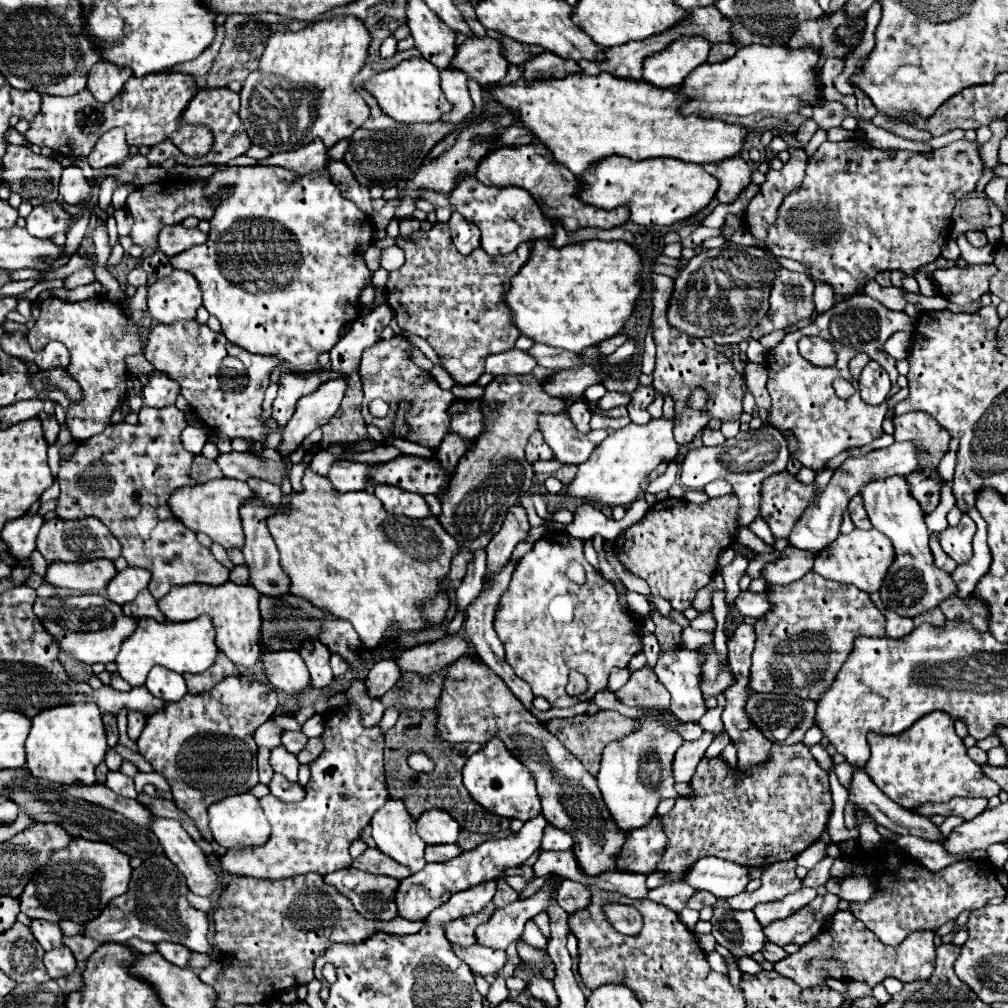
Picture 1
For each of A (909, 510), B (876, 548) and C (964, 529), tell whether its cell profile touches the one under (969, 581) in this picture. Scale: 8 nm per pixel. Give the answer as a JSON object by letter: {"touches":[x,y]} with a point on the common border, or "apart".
{"A":{"touches":[954,583]},"B":"apart","C":{"touches":[972,539]}}

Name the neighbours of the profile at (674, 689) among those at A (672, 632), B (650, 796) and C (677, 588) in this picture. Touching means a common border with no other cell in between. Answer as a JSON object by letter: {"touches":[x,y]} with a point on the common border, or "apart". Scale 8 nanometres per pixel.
{"A":{"touches":[670,650]},"B":{"touches":[675,716]},"C":"apart"}

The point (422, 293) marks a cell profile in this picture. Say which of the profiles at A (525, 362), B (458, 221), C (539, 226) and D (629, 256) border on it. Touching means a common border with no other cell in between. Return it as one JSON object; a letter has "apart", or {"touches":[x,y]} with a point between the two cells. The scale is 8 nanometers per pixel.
{"A":{"touches":[495,353]},"B":{"touches":[456,246]},"C":{"touches":[506,254]},"D":{"touches":[507,288]}}

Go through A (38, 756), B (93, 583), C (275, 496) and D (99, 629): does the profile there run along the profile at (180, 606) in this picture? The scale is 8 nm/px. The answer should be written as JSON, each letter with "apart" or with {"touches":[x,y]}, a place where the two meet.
{"A":"apart","B":"apart","C":{"touches":[255,588]},"D":"apart"}

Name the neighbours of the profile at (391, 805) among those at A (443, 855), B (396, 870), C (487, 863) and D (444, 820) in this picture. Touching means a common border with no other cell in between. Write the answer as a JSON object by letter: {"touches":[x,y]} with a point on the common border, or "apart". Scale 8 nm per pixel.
{"A":{"touches":[423,854]},"B":{"touches":[394,859]},"C":{"touches":[421,869]},"D":{"touches":[417,833]}}

